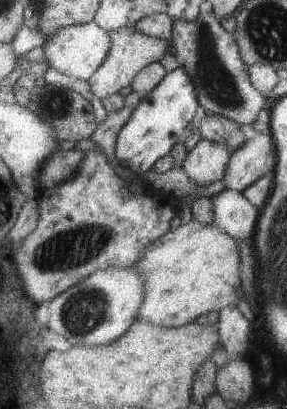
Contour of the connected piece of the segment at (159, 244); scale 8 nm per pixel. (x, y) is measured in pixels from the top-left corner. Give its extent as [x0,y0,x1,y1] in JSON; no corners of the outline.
[135,220,241,327]

